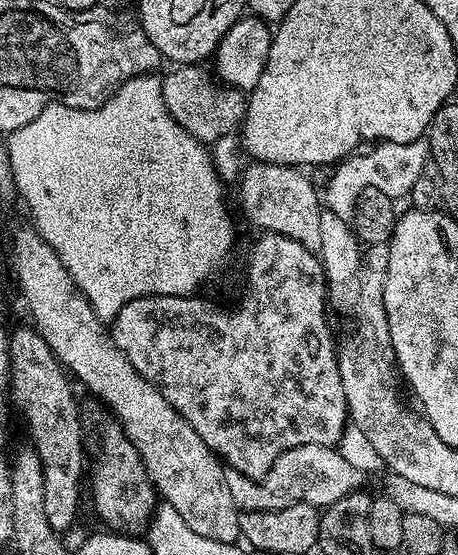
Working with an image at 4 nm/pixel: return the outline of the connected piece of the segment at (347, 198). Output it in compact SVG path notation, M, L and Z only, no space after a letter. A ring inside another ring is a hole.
M424 138L410 143L378 142L360 153L354 153L340 160L332 168L333 176L330 177L325 191L323 187L324 206L349 221L353 217L355 197L359 197L363 189L379 189L379 193L387 193L387 197L395 201L400 200L400 195L407 194L420 181L421 174L425 171L425 163L427 167L430 159L429 144Z

